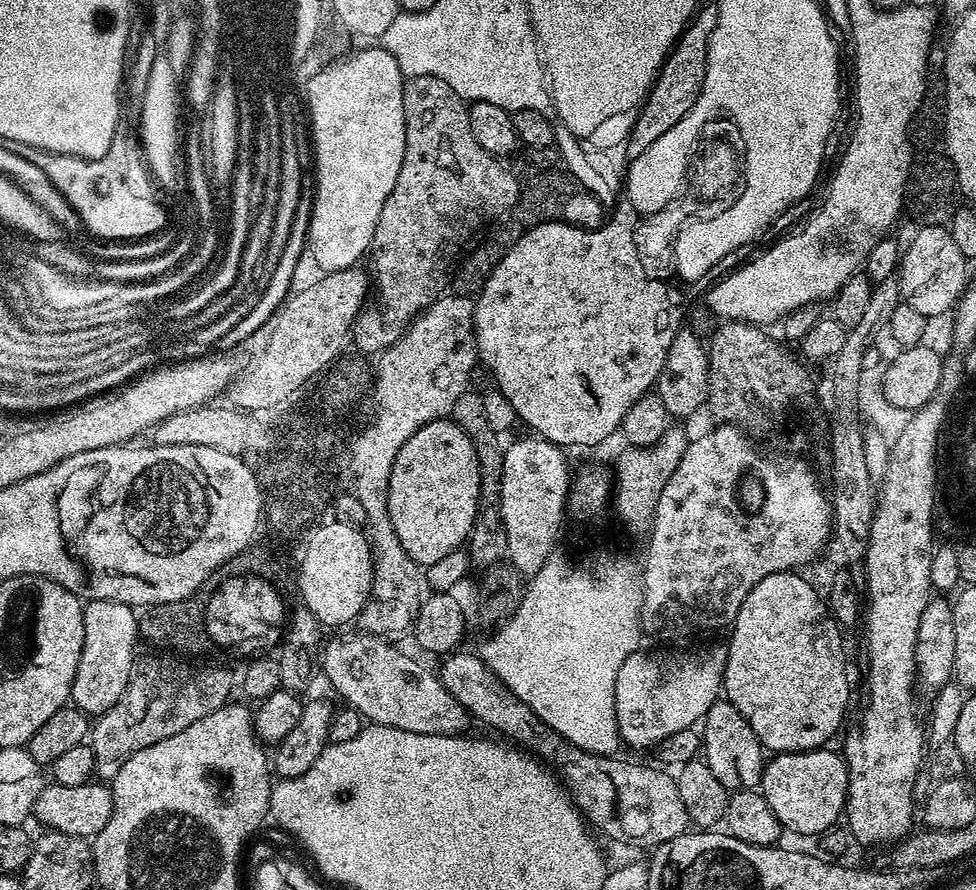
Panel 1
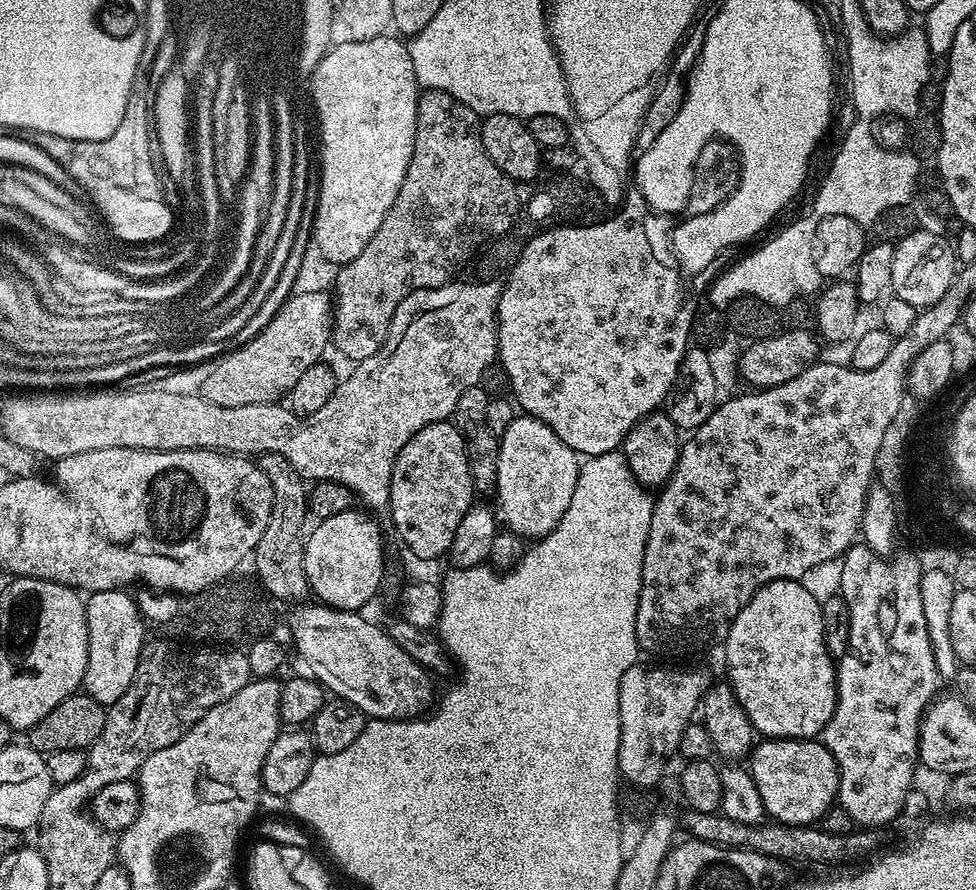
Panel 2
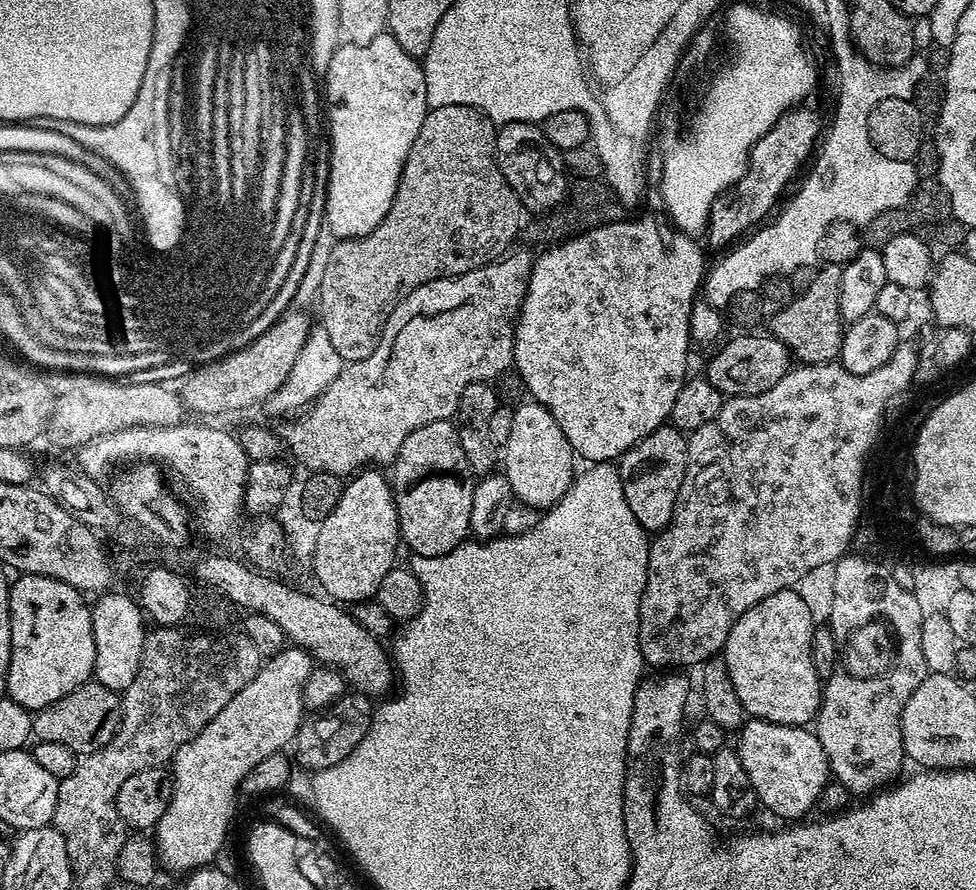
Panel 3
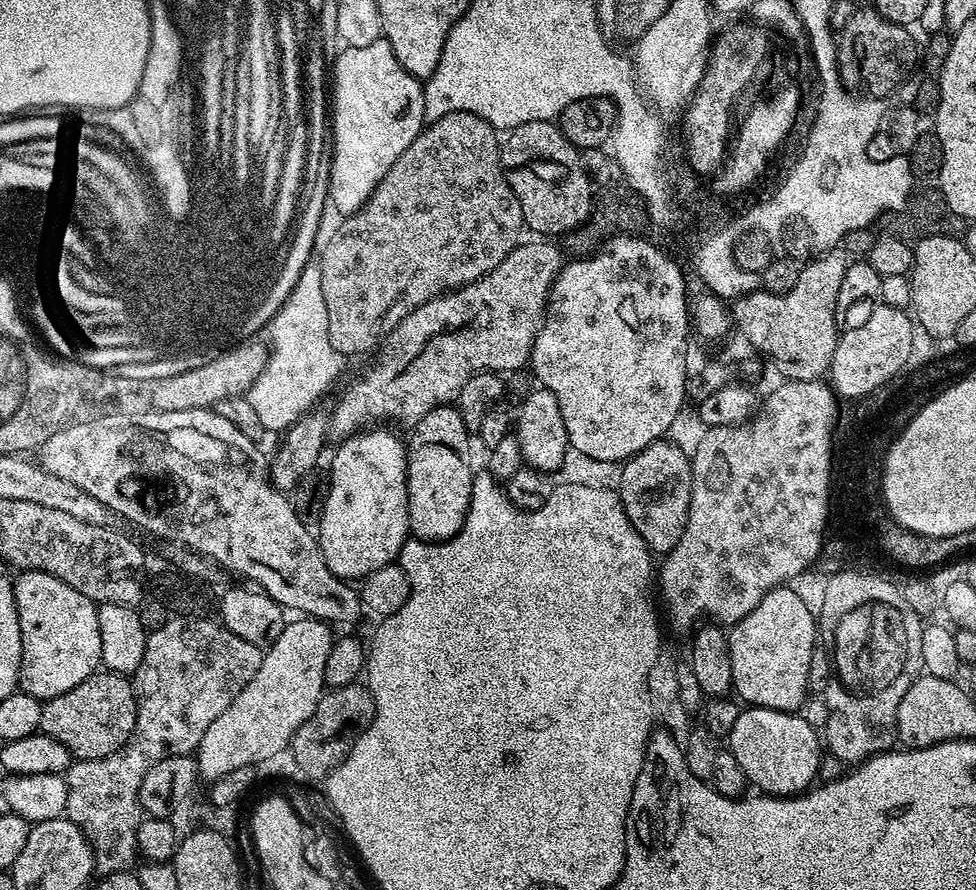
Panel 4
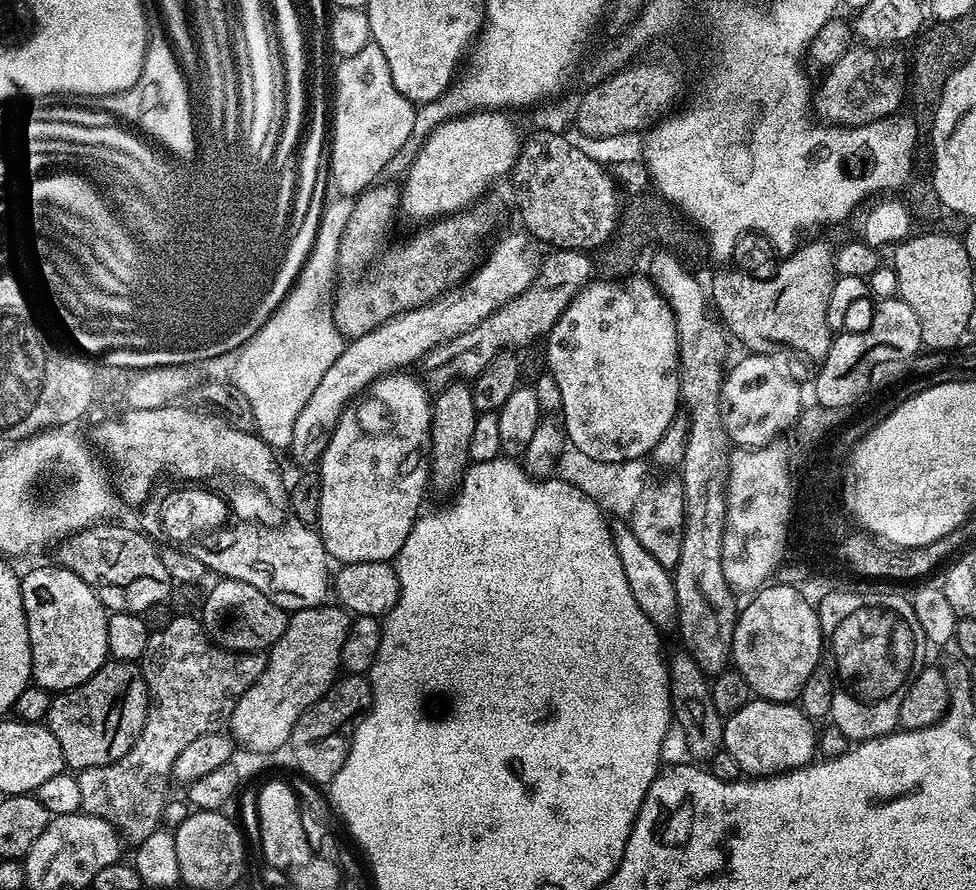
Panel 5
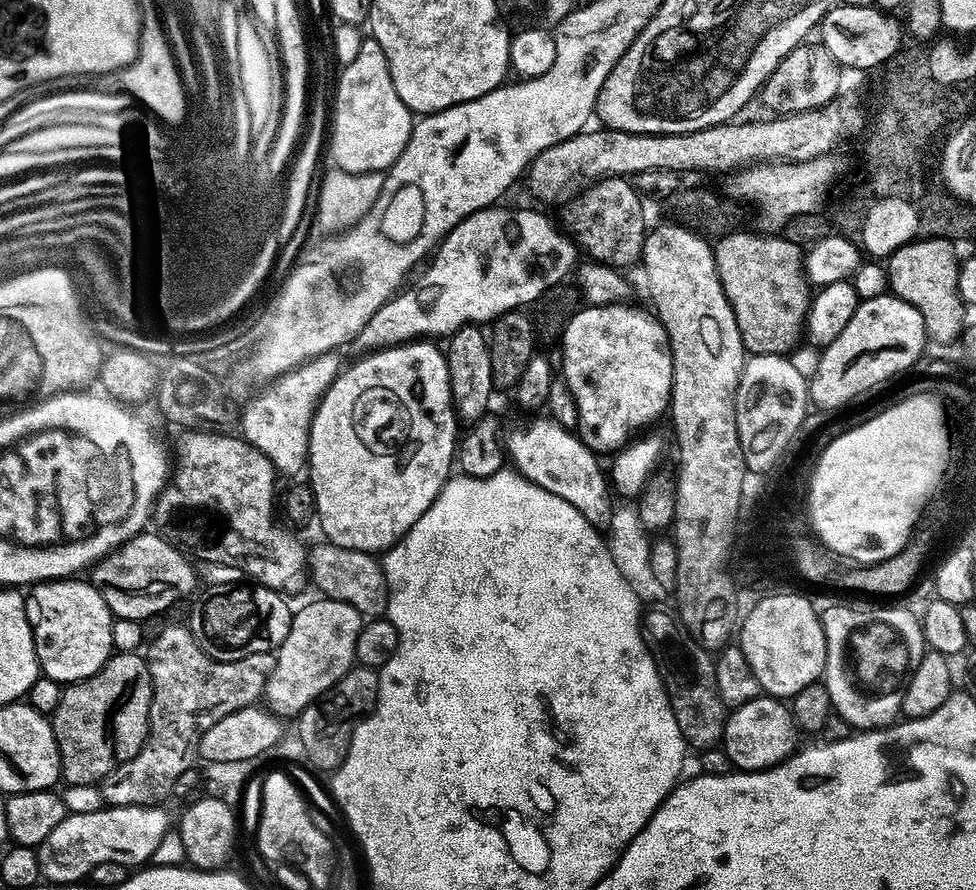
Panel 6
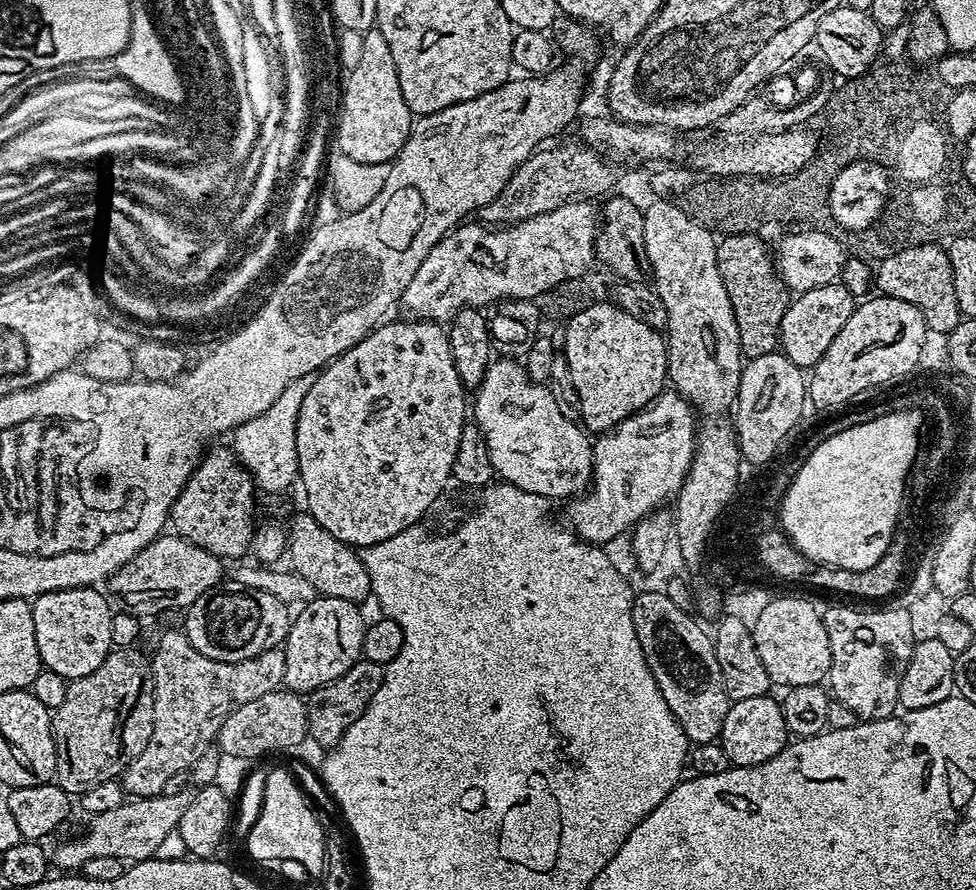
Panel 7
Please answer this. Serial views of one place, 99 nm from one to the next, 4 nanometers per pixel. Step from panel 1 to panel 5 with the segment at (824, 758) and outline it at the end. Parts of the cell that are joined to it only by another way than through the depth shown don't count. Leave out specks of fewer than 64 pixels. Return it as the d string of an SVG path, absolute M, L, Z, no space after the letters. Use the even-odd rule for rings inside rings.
M752 698L742 710L725 719L723 751L728 752L730 758L738 762L741 773L749 777L777 776L813 763L818 752L818 728L795 703Z

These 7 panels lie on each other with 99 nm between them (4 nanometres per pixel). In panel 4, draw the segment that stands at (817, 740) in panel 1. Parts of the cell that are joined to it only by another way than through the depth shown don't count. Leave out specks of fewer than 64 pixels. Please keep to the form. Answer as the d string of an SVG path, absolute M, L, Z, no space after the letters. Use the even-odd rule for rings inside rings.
M789 586L773 588L771 592L765 594L762 602L758 602L758 606L754 606L754 610L750 610L750 614L746 614L746 618L731 625L727 637L732 687L735 695L745 705L753 708L796 712L799 704L803 702L804 696L809 695L810 654L817 651L818 648L818 620L806 610L803 599L794 594Z

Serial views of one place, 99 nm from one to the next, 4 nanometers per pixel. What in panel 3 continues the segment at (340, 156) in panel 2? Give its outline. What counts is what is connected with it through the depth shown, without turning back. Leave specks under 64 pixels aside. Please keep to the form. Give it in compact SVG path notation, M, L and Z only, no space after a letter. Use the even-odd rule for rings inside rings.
M385 30L381 36L365 44L341 43L330 60L326 80L328 80L328 128L332 131L332 152L330 151L330 178L328 179L328 197L326 198L324 219L336 238L341 240L360 239L370 235L383 222L391 204L394 202L395 192L398 190L400 175L403 173L407 155L410 154L410 148L414 145L418 130L421 129L423 120L429 111L426 102L426 74L424 73L423 63L417 57L406 54L406 50L402 50L402 46L398 46L398 42L392 37L392 33Z

